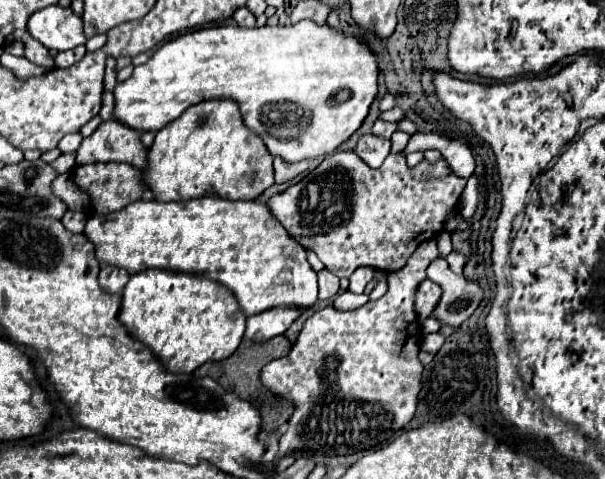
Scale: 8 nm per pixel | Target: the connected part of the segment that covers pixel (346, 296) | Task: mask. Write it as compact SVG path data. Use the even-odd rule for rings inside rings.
M345 291L345 293L341 293L341 295L335 297L333 307L335 307L335 309L341 309L341 311L347 311L347 309L357 309L357 307L361 307L361 305L365 305L365 303L367 303L367 295L365 295L365 293L355 295L355 293L351 293L351 291Z

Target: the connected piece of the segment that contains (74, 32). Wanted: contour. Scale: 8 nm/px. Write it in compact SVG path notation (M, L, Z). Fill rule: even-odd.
M59 5L35 11L27 21L27 31L33 39L55 51L67 51L85 43L81 17Z

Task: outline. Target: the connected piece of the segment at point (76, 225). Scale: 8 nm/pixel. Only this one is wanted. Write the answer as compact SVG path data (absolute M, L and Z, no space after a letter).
M71 209L61 219L61 223L65 225L65 229L73 229L75 233L81 233L83 231L85 221L87 221L87 215L83 211L71 211Z

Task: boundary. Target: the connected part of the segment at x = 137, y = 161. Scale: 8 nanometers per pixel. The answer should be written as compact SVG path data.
M109 119L97 127L97 131L83 139L77 149L77 165L119 161L133 167L145 167L145 147L139 141L139 131L129 131L117 119Z

